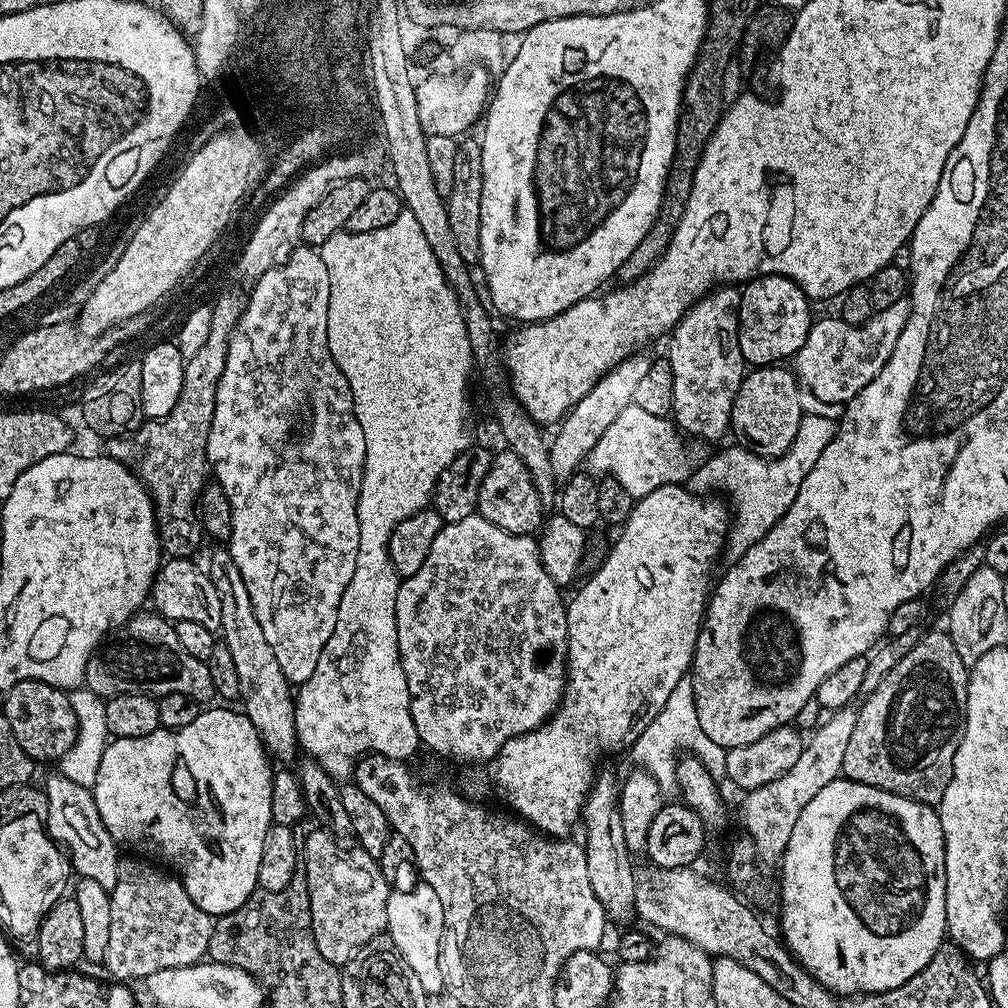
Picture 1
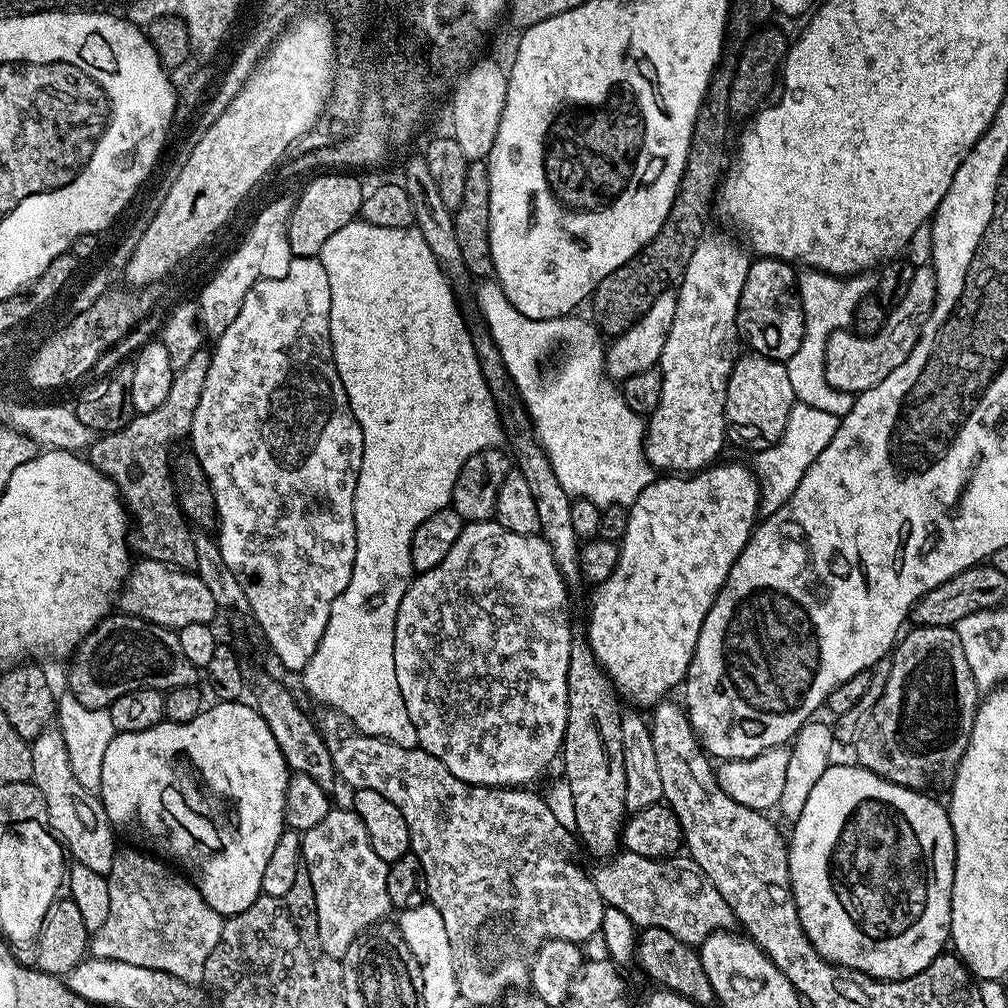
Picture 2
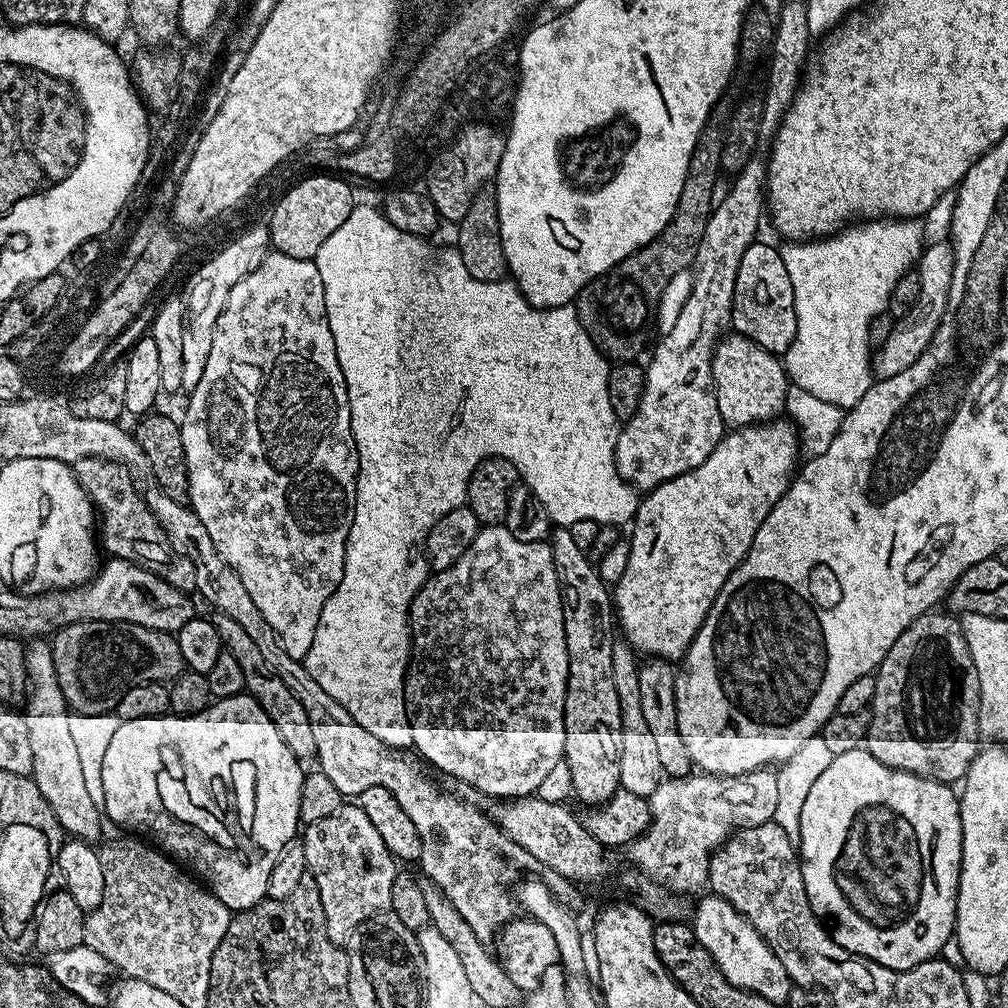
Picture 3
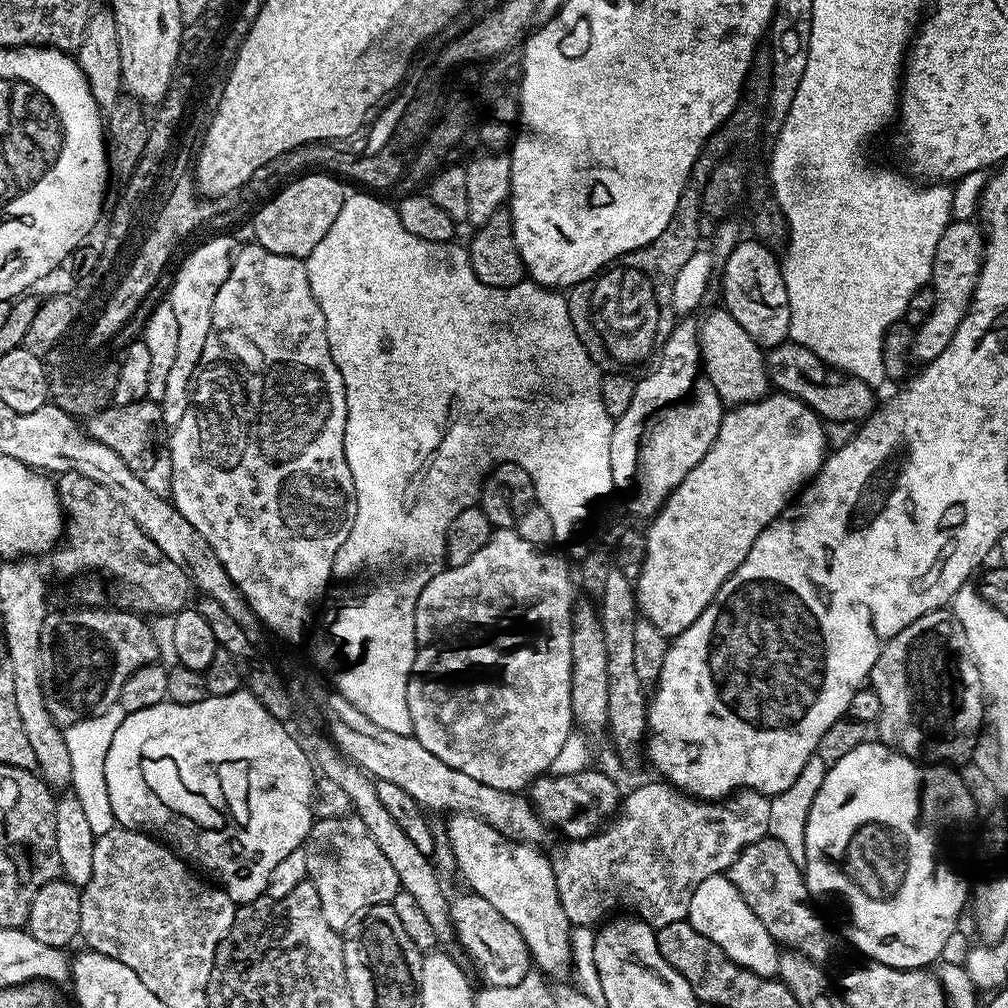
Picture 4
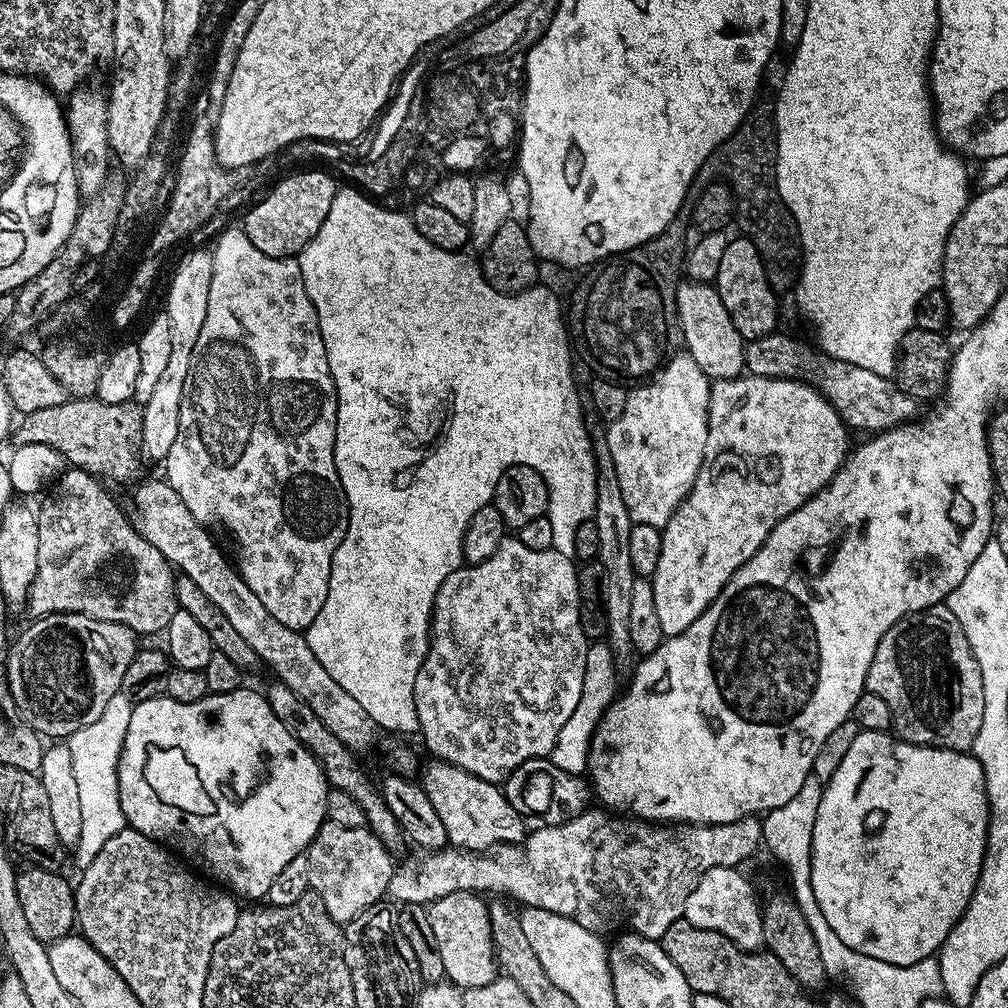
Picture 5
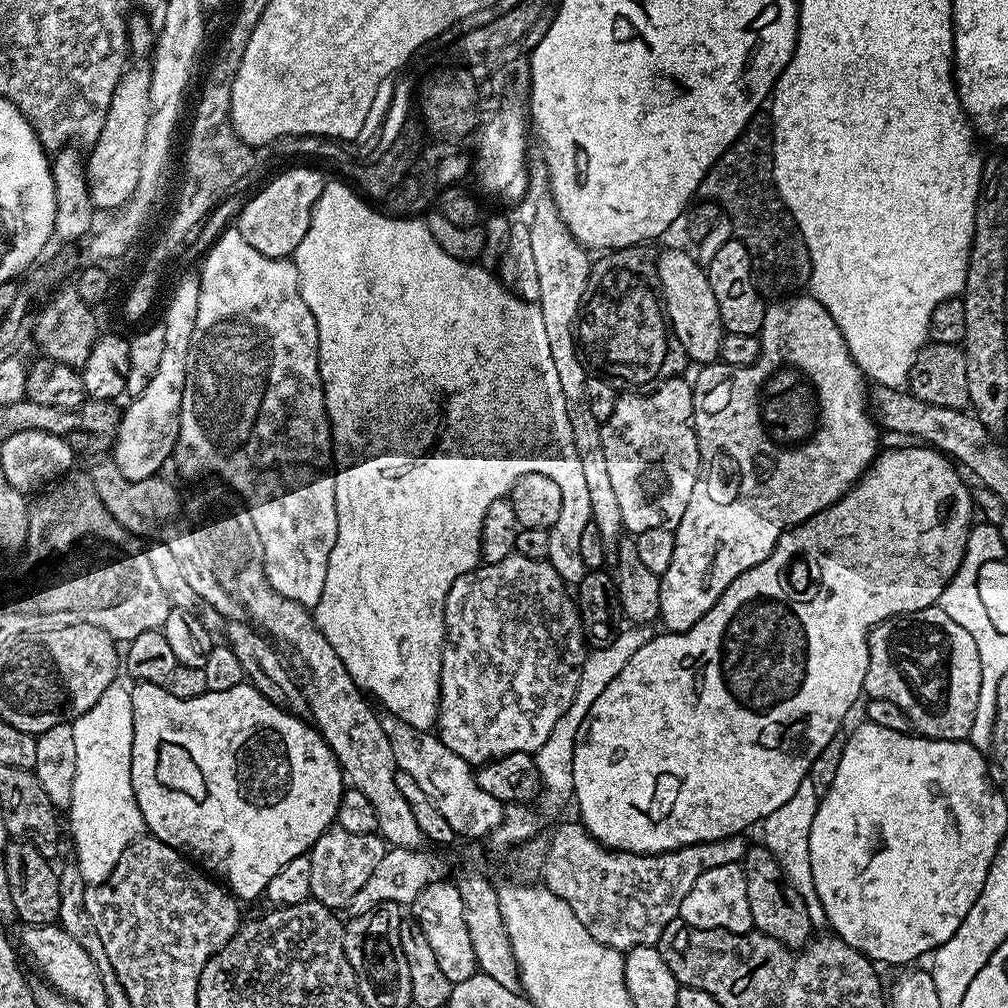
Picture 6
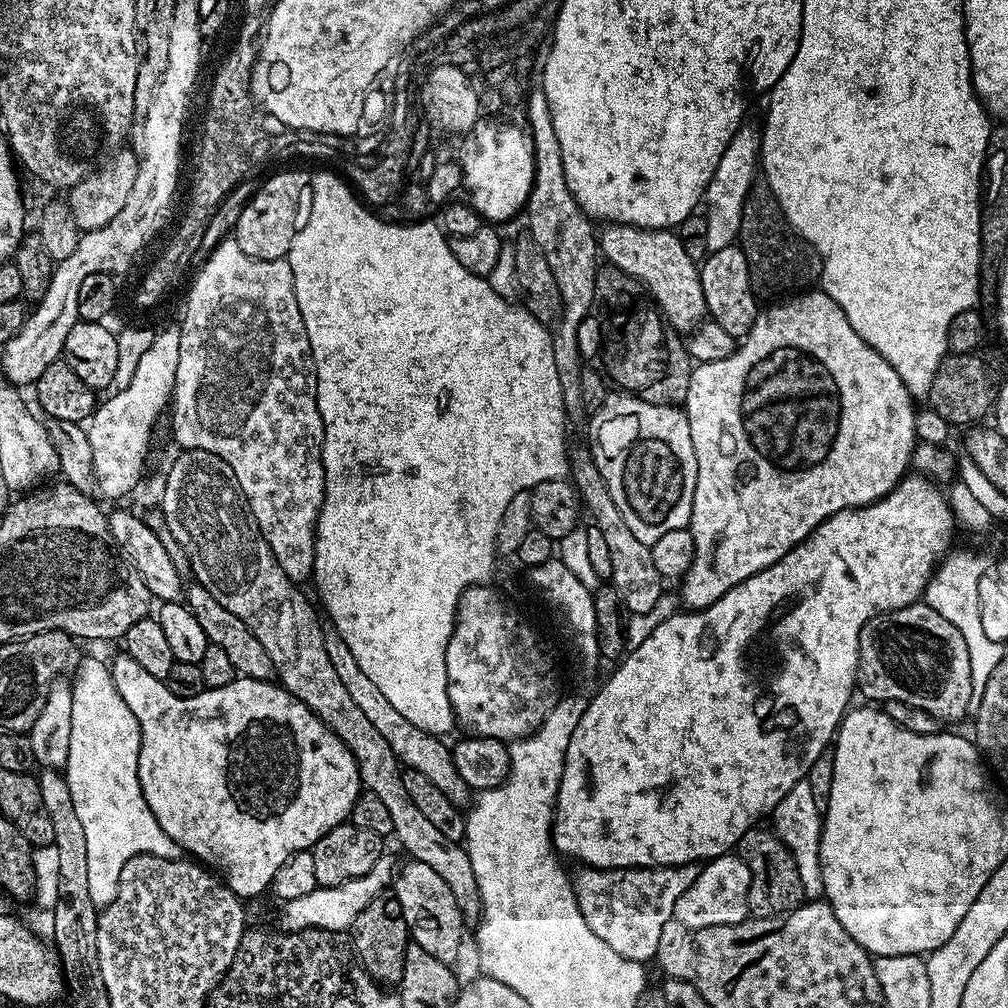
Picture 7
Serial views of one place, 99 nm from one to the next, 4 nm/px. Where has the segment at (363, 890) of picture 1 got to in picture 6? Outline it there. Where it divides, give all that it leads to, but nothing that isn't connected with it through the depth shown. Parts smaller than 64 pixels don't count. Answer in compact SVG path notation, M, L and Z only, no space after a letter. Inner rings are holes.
M339 826L327 828L314 842L314 846L307 853L310 858L310 890L311 899L322 902L327 908L340 910L340 907L351 905L354 894L366 886L374 870L378 870L378 862L382 862L386 851L386 841L379 834L350 834L350 830L342 830Z

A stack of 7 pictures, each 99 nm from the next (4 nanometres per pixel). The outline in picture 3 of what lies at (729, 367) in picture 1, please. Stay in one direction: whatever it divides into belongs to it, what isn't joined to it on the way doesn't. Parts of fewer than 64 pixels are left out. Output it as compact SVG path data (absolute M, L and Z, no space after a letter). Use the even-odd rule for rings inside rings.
M757 150L733 180L736 181L732 189L715 201L706 222L706 234L702 234L696 255L690 298L686 298L678 322L659 337L660 345L653 350L652 361L646 364L642 402L638 402L638 410L634 410L631 418L623 421L620 430L616 469L637 490L651 490L670 478L678 478L678 474L694 470L694 466L706 462L714 446L726 435L712 388L712 355L732 322L734 282L738 266L742 266L742 254L757 243L760 215L766 212L768 156Z

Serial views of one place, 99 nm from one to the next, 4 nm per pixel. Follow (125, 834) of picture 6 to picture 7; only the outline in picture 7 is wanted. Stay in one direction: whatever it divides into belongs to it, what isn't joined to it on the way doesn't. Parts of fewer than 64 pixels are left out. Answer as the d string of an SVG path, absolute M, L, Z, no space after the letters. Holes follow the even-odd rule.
M88 656L80 664L80 669L76 672L76 680L72 684L72 717L70 718L70 758L68 759L68 767L66 775L68 785L70 786L70 798L74 798L74 814L78 814L78 818L82 821L82 830L86 833L86 866L90 874L90 898L97 906L109 904L111 900L118 894L118 886L120 885L120 875L122 874L122 866L126 866L126 862L135 856L142 854L150 854L158 858L166 858L167 860L181 859L182 850L172 841L162 830L162 826L158 826L158 822L154 818L154 814L150 814L150 806L146 806L146 798L142 794L142 786L138 782L138 754L140 753L140 727L138 726L138 718L134 718L134 714L126 706L126 702L122 702L122 694L114 691L112 686L112 670L100 660L93 660Z

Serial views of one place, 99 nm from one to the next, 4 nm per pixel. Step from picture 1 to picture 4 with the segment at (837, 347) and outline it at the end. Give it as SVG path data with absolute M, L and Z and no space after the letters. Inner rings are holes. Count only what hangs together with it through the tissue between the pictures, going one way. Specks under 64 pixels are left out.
M959 218L953 219L942 238L938 238L938 250L934 250L930 281L930 287L934 290L933 310L920 327L915 329L910 345L913 361L927 362L938 358L938 354L942 354L942 350L950 346L950 338L954 338L958 322L962 322L962 318L968 312L968 305L972 302L972 291L976 289L976 280L980 277L980 262L984 259L986 243L981 225L976 224Z

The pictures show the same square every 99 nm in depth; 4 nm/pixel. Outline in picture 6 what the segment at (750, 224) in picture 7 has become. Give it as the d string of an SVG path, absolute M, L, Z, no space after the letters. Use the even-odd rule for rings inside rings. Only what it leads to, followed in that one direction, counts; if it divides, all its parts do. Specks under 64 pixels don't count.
M757 114L748 123L747 135L756 139L756 144L744 144L743 139L734 141L718 158L716 168L724 180L713 179L711 199L719 204L723 215L732 223L732 235L746 246L752 255L752 271L756 277L756 289L760 291L765 301L775 302L790 296L803 293L809 287L812 278L814 261L810 258L808 244L802 238L800 227L794 222L792 213L776 189L776 179L772 171L772 118L768 114Z

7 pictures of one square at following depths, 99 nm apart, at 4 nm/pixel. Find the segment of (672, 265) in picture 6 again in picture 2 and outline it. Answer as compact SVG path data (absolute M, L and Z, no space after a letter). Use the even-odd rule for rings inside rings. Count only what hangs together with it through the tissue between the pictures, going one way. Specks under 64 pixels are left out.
M755 354L741 355L728 379L724 423L729 441L751 450L773 448L786 430L792 405L797 403L790 386L787 363Z

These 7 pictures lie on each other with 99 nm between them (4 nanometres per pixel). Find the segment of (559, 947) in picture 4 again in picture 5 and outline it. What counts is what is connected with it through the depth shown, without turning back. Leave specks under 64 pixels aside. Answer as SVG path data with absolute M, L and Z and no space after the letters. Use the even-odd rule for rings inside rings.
M433 759L431 763L425 768L423 765L422 787L430 798L430 806L438 810L442 826L446 826L451 847L465 848L467 852L484 852L498 844L519 844L523 841L526 835L525 817L520 816L514 806L510 806L497 785L448 764L445 760Z

